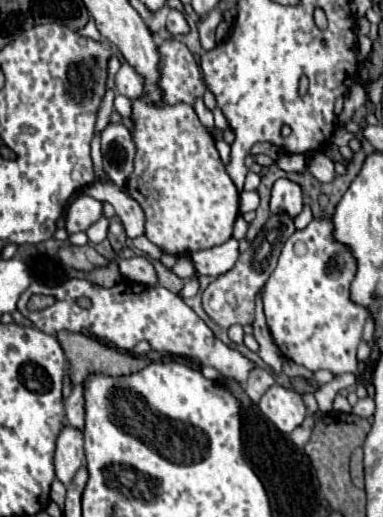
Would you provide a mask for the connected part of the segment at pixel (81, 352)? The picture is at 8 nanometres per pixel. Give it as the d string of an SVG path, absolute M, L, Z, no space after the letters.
M59 331L57 341L61 343L67 357L71 385L83 383L91 373L121 377L131 375L143 369L147 363L151 363L147 357L133 357L127 353L119 353L117 349L107 347L97 339L85 337L81 333Z

